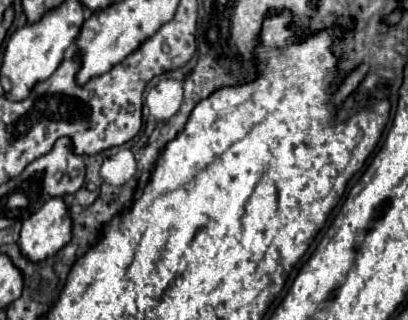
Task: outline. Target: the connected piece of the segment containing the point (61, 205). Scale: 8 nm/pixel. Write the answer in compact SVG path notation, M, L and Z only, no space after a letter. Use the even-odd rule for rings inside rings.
M53 197L23 221L19 245L25 257L31 261L43 261L71 241L71 231L73 221L67 203L61 197Z

